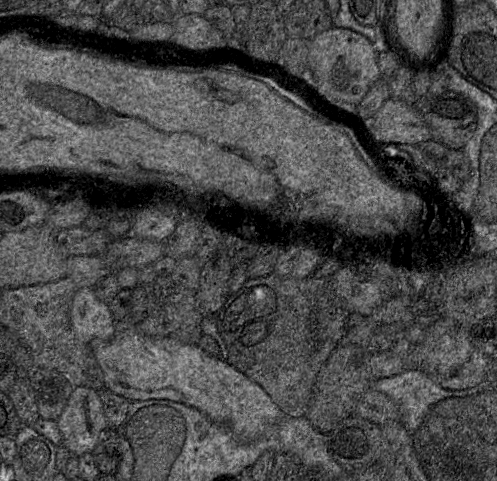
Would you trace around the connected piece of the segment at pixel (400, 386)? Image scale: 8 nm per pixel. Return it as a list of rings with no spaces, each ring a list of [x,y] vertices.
[[[408,370],[395,376],[374,380],[371,389],[386,394],[398,405],[399,422],[410,433],[415,432],[422,425],[431,407],[439,401],[451,397],[466,397],[474,392],[445,389],[421,370]]]

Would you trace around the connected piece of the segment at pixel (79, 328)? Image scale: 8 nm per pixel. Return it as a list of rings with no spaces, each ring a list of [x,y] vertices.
[[[82,287],[76,290],[70,304],[70,323],[76,338],[84,344],[89,344],[93,339],[110,340],[116,332],[116,320],[109,304],[96,296],[93,287]]]

